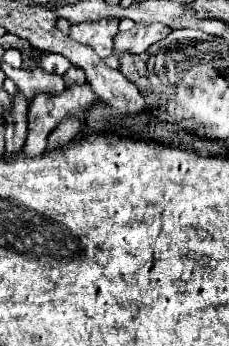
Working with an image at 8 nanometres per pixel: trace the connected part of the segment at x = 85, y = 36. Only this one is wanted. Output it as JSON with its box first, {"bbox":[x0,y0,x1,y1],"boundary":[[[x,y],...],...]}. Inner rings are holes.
{"bbox":[70,18,118,58],"boundary":[[[102,18],[94,22],[82,22],[70,26],[70,38],[90,46],[100,58],[106,58],[114,50],[114,36],[118,32],[118,18]]]}

